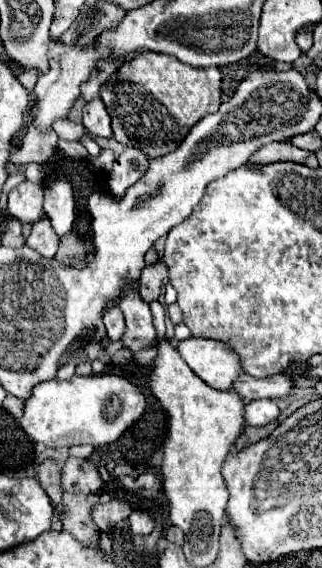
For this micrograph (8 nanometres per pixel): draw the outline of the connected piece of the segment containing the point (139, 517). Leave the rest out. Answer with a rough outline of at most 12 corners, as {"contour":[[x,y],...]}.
{"contour":[[147,512],[129,516],[133,536],[149,536],[155,528]]}

